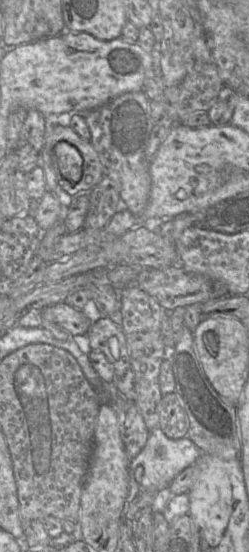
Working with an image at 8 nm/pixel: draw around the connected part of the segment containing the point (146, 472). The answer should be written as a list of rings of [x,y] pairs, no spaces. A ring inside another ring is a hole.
[[[158,427],[149,431],[145,446],[136,457],[129,461],[129,491],[126,502],[136,498],[141,485],[146,490],[157,492],[150,507],[154,512],[163,512],[172,496],[169,488],[172,480],[185,468],[193,465],[201,455],[202,452],[188,437],[170,439]]]

